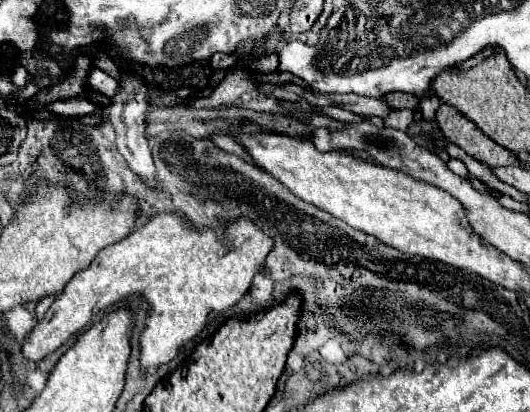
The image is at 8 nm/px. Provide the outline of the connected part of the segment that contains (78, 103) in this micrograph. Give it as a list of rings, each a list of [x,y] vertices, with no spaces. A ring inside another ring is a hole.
[[[71,97],[71,99],[65,99],[65,101],[55,101],[55,103],[47,103],[45,105],[47,111],[55,113],[55,115],[69,115],[69,117],[75,117],[75,115],[89,115],[93,113],[97,107],[87,101],[85,97]]]

